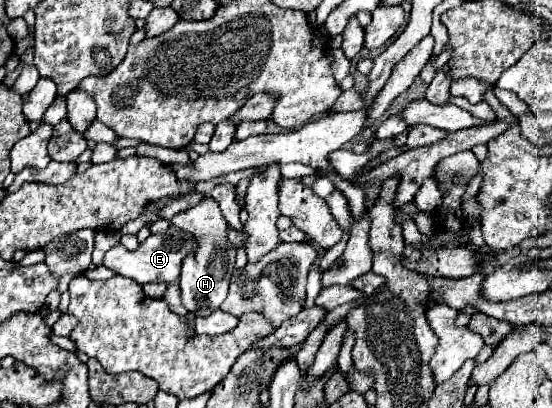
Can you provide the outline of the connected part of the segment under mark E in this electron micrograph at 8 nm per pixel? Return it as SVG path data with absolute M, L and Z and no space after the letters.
M168 227L168 231L162 233L162 235L150 235L146 241L142 241L138 245L136 251L128 251L124 245L118 243L110 251L106 251L102 265L112 269L116 275L136 279L140 285L152 283L152 281L174 283L174 281L178 281L182 259L188 255L188 251L194 251L194 247L196 247L194 243L196 243L194 237L190 237L188 233L184 233L176 227Z

